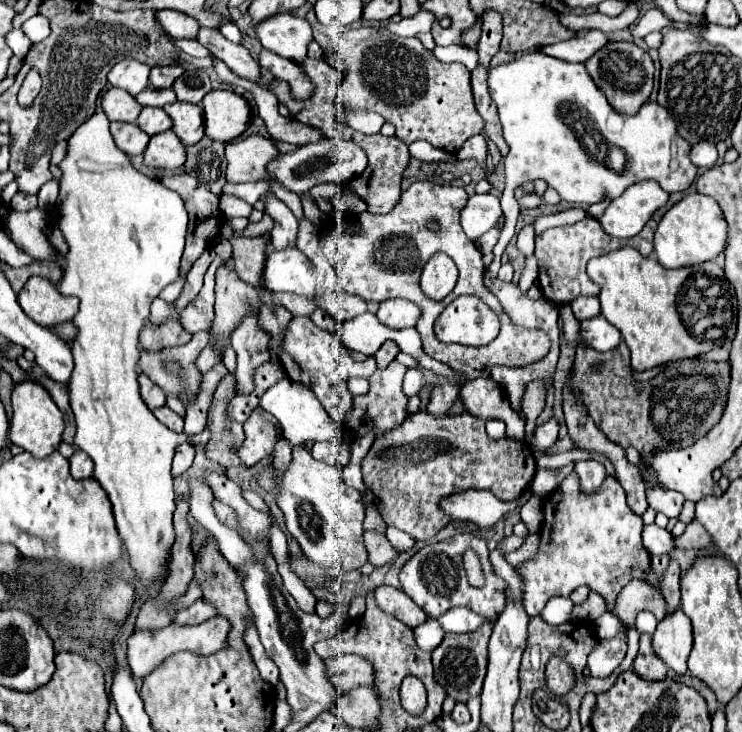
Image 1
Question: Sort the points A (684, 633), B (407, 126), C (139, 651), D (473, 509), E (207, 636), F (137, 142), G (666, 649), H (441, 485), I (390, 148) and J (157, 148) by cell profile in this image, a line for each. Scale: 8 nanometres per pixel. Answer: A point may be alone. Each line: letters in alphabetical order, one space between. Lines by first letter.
A G
B
C E
D
F
H
I
J

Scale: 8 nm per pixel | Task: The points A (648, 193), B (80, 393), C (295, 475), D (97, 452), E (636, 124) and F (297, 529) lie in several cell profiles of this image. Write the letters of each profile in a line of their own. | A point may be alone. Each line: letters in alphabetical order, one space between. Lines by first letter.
A
B D
C F
E

